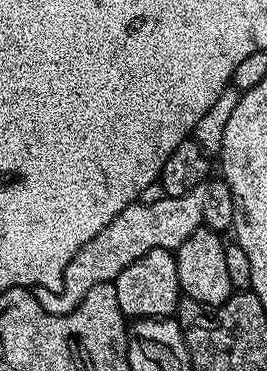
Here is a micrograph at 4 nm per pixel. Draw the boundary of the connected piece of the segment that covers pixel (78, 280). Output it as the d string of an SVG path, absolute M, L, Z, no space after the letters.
M206 184L194 187L194 191L181 197L164 196L157 202L137 203L126 207L110 224L102 227L102 231L98 231L98 235L94 235L94 239L90 239L90 243L86 243L86 247L82 247L78 255L74 255L74 259L70 259L59 289L35 290L38 303L47 313L54 315L69 313L82 303L90 287L115 282L116 276L126 267L130 267L134 259L142 259L146 251L179 249L182 243L186 243L186 239L190 239L190 235L194 235L194 231L198 231L204 225L202 215L204 195L206 195Z

